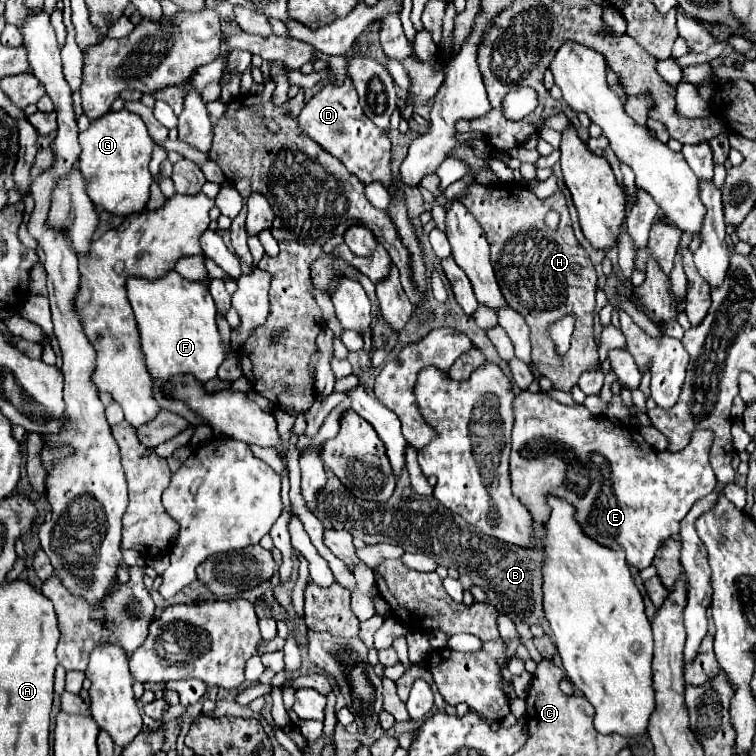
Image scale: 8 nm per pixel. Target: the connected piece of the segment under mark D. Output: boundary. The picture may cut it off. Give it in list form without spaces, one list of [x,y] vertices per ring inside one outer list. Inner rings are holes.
[[[347,78],[343,86],[335,86],[333,82],[327,82],[321,92],[317,92],[301,110],[299,118],[299,130],[301,134],[315,140],[319,146],[323,146],[329,154],[339,158],[345,168],[355,174],[363,184],[369,184],[373,180],[383,182],[389,186],[391,182],[391,142],[387,138],[387,132],[377,128],[369,118],[365,118],[363,108],[357,100],[357,90],[353,82]]]

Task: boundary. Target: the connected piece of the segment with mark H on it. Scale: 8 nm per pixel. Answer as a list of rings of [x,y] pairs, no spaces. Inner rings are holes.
[[[471,182],[467,186],[467,194],[457,196],[457,200],[461,200],[461,204],[465,204],[481,224],[491,246],[491,264],[495,268],[499,288],[507,304],[517,310],[531,328],[533,362],[539,366],[543,376],[553,380],[557,390],[569,392],[583,372],[601,368],[601,362],[593,336],[597,276],[587,252],[573,234],[563,192],[555,192],[541,200],[517,182],[503,182],[493,188]],[[549,210],[559,212],[557,230],[551,230],[545,224],[545,214]],[[567,314],[575,314],[573,340],[567,354],[557,356],[553,340],[549,338],[549,324]]]

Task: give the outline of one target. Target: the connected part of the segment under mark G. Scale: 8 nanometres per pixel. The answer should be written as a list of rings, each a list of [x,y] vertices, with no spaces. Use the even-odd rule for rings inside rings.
[[[127,110],[109,112],[91,122],[91,126],[79,134],[81,162],[79,170],[87,182],[87,194],[91,202],[117,216],[129,216],[143,212],[149,200],[149,186],[153,178],[149,174],[149,162],[153,152],[153,140],[147,132],[141,116]]]

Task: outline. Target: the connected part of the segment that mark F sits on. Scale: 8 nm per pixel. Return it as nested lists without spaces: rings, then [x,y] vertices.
[[[169,272],[159,280],[129,276],[127,298],[135,312],[141,352],[153,380],[167,382],[171,376],[191,374],[205,384],[217,376],[217,368],[227,360],[227,356],[235,354],[233,344],[221,340],[215,322],[217,308],[203,284],[189,282],[177,272]]]

